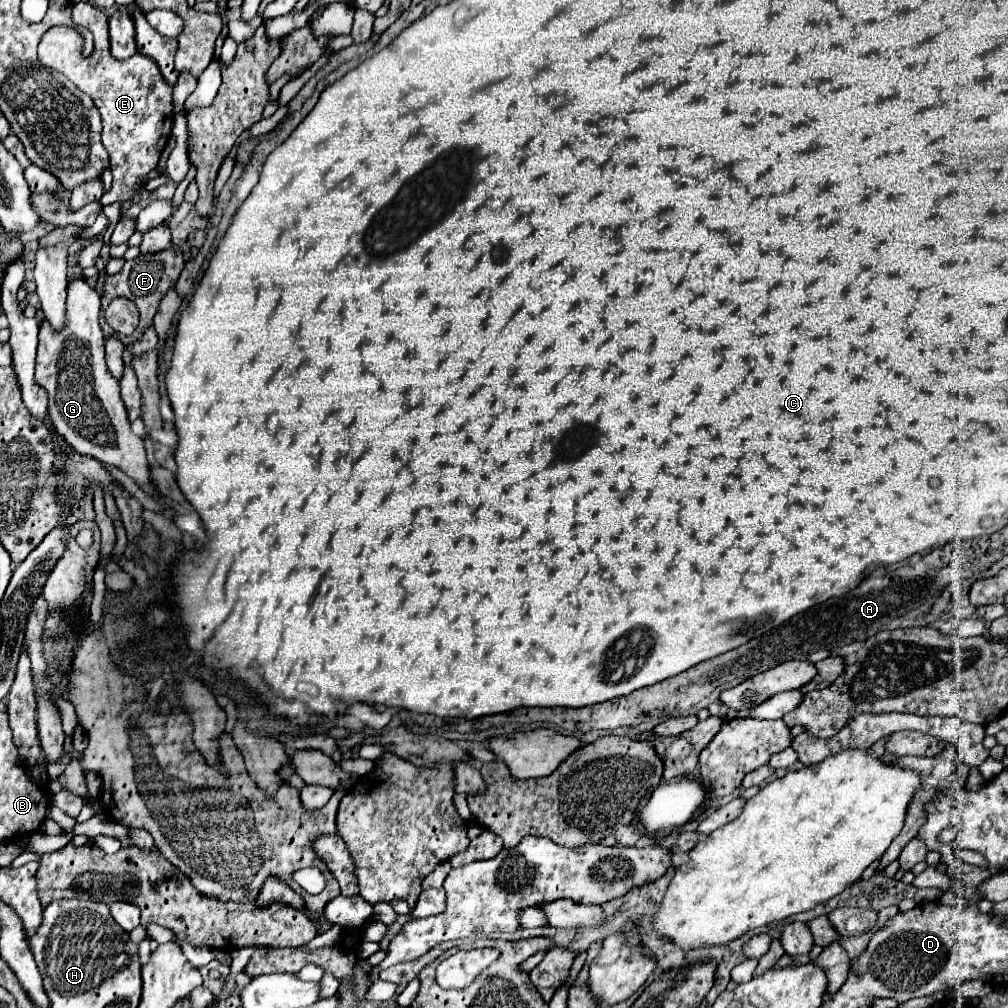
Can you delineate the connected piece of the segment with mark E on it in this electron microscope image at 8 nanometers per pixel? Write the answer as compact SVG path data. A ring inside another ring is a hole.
M78 2L72 8L72 19L78 26L86 26L94 34L94 54L84 60L84 38L66 26L50 28L38 45L38 58L44 66L68 76L76 88L88 94L102 116L102 144L110 154L114 174L112 188L104 194L100 204L132 200L138 192L138 180L152 172L166 148L174 124L172 86L162 78L158 64L147 56L136 53L128 60L118 62L110 56L108 14L88 2Z

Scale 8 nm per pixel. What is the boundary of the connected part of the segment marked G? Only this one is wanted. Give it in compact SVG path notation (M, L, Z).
M74 278L68 286L66 326L62 330L54 330L48 322L40 324L34 380L38 386L46 388L50 396L48 420L78 454L118 466L122 472L132 476L144 492L156 494L148 474L144 440L142 436L132 434L124 402L118 394L118 380L108 372L104 362L104 332L100 330L98 316L98 292L92 290L86 280Z

